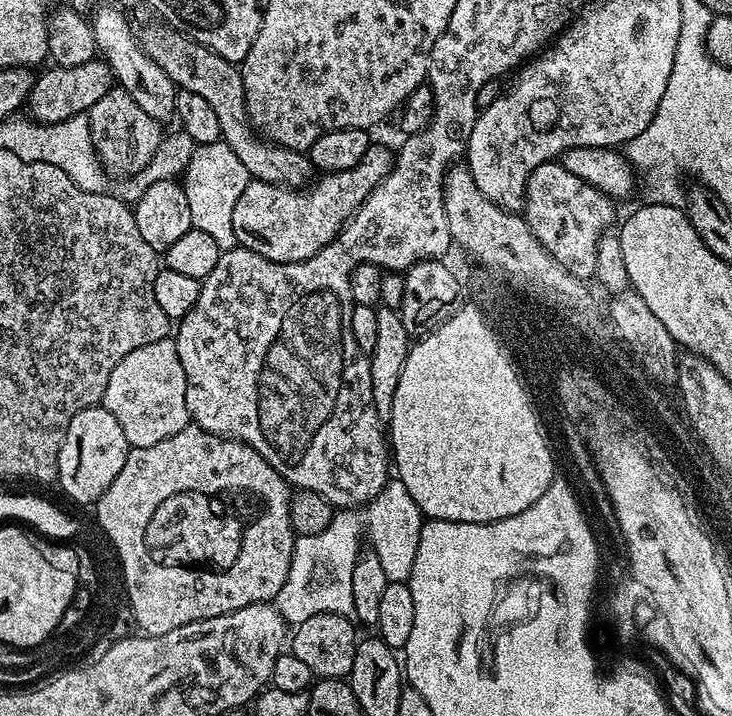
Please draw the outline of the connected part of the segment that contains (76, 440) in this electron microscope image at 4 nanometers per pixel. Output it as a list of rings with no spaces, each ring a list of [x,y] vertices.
[[[102,406],[83,408],[70,418],[70,430],[66,430],[66,438],[62,438],[56,471],[58,485],[74,503],[95,505],[110,482],[118,478],[122,466],[126,466],[129,451],[126,434],[122,434],[122,426],[118,426],[114,414]]]

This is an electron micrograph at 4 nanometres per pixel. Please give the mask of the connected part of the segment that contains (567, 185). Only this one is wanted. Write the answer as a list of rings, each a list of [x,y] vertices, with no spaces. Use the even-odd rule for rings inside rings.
[[[549,162],[530,174],[524,187],[522,215],[544,249],[570,274],[588,282],[596,275],[598,242],[617,223],[615,207],[611,196],[570,174],[559,162]]]

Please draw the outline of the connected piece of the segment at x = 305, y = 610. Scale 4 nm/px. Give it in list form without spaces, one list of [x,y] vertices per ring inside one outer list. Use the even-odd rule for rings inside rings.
[[[346,508],[333,511],[330,526],[326,526],[322,534],[297,536],[290,574],[286,574],[286,582],[282,582],[282,590],[277,594],[275,603],[280,606],[296,604],[297,621],[314,618],[314,614],[326,613],[353,617],[355,612],[351,575],[356,557],[362,551],[362,541],[356,537],[356,532],[363,532],[360,524],[364,524],[364,510]]]

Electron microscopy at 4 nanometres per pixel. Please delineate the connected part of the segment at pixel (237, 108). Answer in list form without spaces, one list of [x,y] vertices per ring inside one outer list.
[[[164,26],[159,27],[146,29],[144,36],[142,32],[144,53],[154,62],[158,62],[162,70],[166,70],[168,77],[176,83],[177,89],[193,92],[201,98],[206,98],[206,102],[210,102],[222,129],[221,141],[234,150],[239,161],[249,171],[251,179],[270,182],[274,186],[283,188],[303,190],[309,187],[318,170],[312,165],[307,155],[276,144],[273,140],[265,140],[252,127],[246,110],[246,90],[242,86],[242,74],[239,67],[231,64],[226,58],[214,54],[214,50],[185,36],[183,32],[169,30]]]

